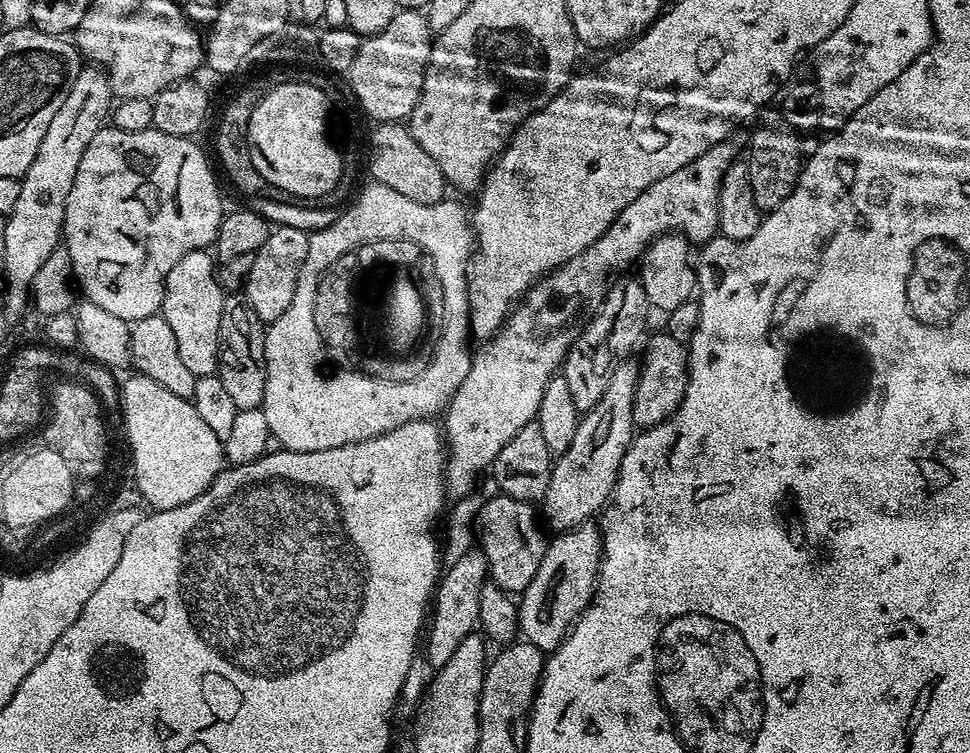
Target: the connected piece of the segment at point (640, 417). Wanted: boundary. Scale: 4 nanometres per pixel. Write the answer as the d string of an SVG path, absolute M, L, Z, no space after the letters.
M660 330L657 336L649 335L644 348L644 360L639 361L640 377L634 390L632 422L637 429L643 430L660 424L675 412L682 402L688 385L688 349L686 344L672 338L666 330Z

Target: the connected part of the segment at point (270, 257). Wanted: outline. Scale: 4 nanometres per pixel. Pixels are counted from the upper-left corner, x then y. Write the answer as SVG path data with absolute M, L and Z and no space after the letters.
M276 226L255 252L254 266L242 292L250 306L254 306L254 314L258 314L260 320L271 322L286 311L286 306L290 306L290 301L294 299L294 286L298 286L298 270L302 270L302 262L306 258L308 237L309 233L294 230L294 226Z

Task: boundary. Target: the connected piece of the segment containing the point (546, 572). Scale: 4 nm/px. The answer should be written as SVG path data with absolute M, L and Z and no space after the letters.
M592 522L579 524L577 528L567 528L553 537L553 540L551 537L547 541L538 574L534 574L534 582L526 586L518 600L519 631L523 639L538 646L546 654L563 642L596 593L602 551L600 529Z

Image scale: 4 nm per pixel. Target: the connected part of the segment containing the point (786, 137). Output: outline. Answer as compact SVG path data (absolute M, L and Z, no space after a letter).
M769 106L760 110L756 120L759 127L750 138L750 148L746 158L756 206L766 214L777 209L793 193L804 161L800 152L799 133L790 127L779 109L774 109L775 107Z

